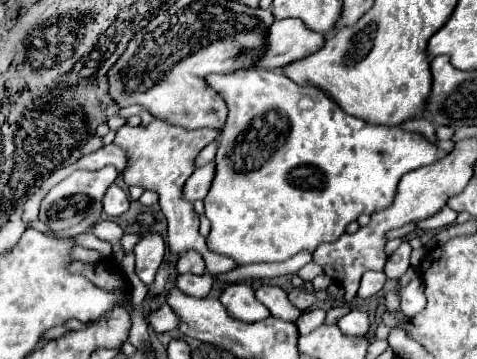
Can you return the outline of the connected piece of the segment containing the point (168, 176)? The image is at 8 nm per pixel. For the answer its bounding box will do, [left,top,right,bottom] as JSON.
[115,119,237,276]

